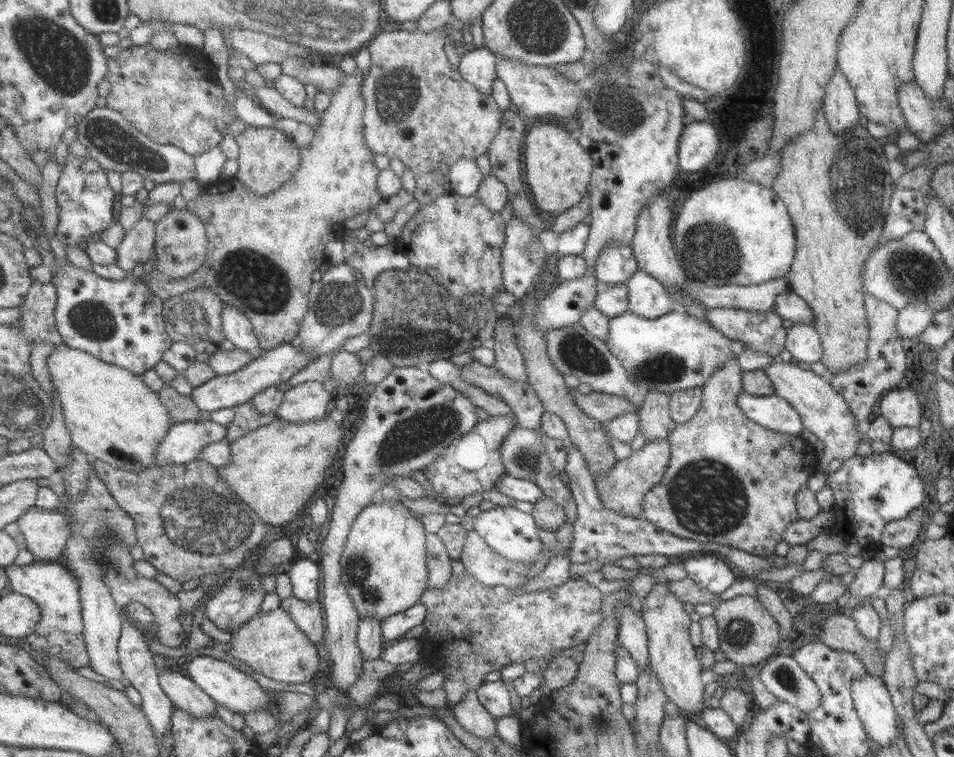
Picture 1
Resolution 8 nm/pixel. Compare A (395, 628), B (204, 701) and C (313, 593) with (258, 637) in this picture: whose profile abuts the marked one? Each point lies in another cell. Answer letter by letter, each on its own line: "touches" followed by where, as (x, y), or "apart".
A: apart
B: apart
C: apart

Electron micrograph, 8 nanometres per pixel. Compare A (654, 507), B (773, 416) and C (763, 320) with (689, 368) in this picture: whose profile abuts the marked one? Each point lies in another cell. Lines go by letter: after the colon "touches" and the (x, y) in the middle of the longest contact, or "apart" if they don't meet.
A: touches (718, 367)
B: apart
C: touches (728, 337)

